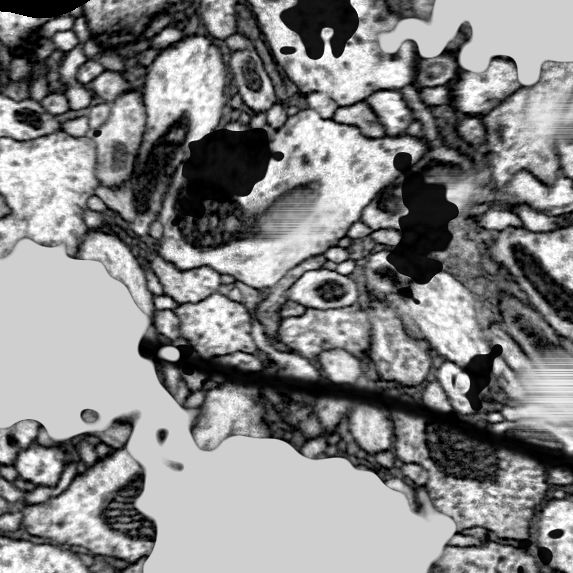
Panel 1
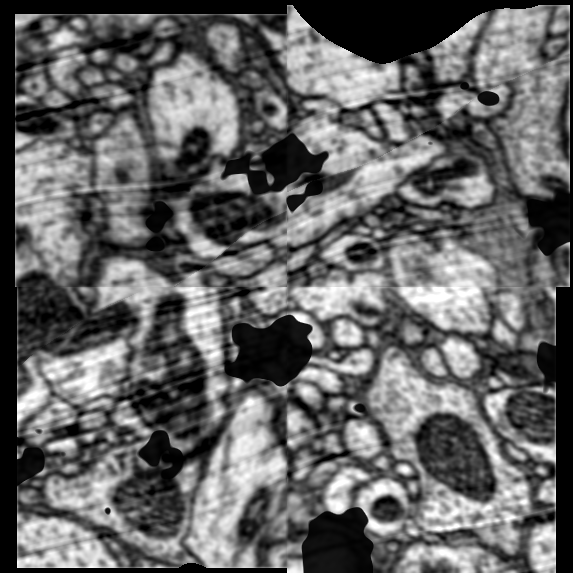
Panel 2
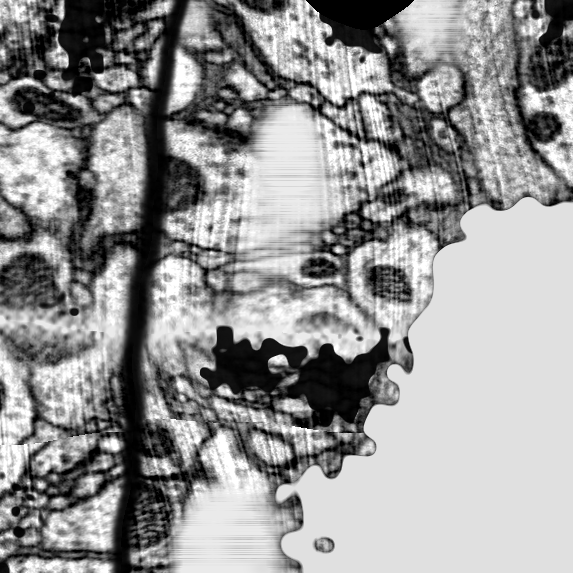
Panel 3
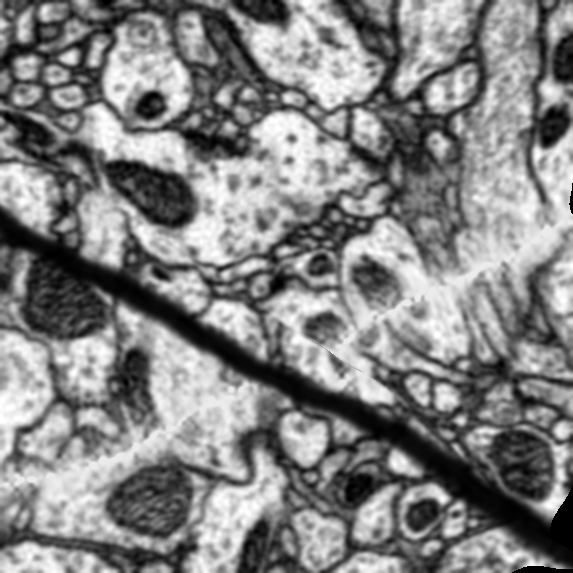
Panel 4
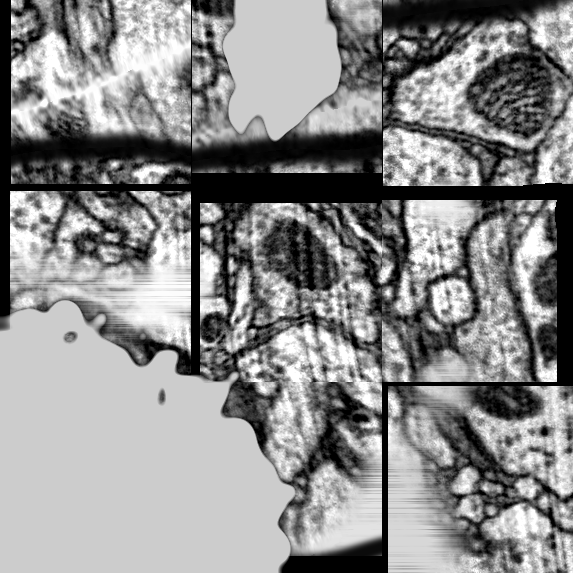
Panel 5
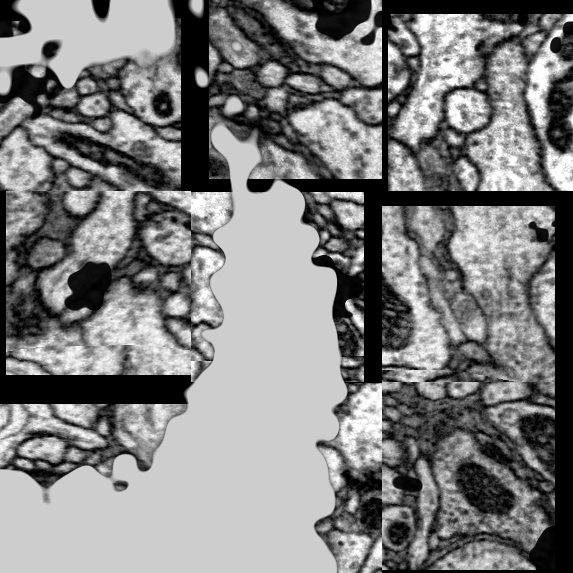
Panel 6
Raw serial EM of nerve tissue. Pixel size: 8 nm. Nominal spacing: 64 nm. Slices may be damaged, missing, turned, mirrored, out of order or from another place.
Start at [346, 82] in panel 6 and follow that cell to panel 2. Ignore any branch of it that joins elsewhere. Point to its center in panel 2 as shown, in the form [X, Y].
[314, 106]

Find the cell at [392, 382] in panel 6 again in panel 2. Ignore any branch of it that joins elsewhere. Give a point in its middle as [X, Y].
[344, 334]

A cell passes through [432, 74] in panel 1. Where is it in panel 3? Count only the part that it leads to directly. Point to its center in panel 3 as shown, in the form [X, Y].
[391, 45]

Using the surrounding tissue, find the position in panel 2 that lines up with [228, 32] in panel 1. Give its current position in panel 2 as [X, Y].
[233, 63]

